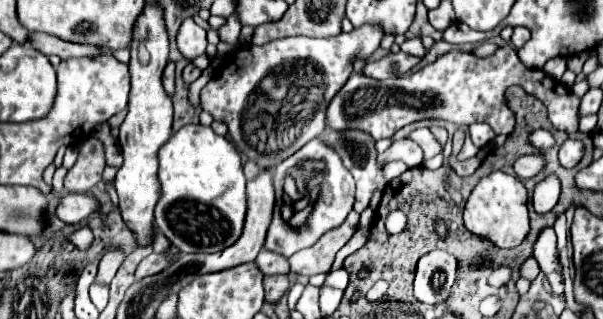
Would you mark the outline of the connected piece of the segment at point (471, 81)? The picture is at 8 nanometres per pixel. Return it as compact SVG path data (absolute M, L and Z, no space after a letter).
M500 46L486 58L478 58L466 50L450 50L418 72L390 80L370 80L368 76L352 74L328 104L326 114L334 130L360 128L370 132L374 140L388 138L402 126L426 118L454 122L458 126L486 122L496 134L508 136L514 130L514 114L506 106L504 92L511 85L518 85L536 96L548 108L548 118L558 130L570 134L578 130L580 98L546 72L522 66L512 46Z

